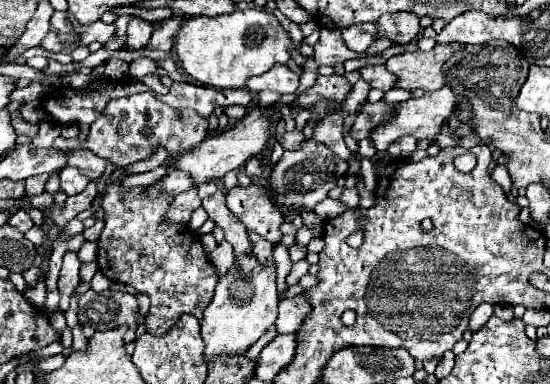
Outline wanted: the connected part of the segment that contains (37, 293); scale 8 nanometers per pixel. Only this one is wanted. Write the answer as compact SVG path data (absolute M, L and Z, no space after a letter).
M43 271L41 281L39 281L35 287L27 287L25 299L27 299L31 305L35 305L37 309L43 307L43 301L45 301L45 271Z

